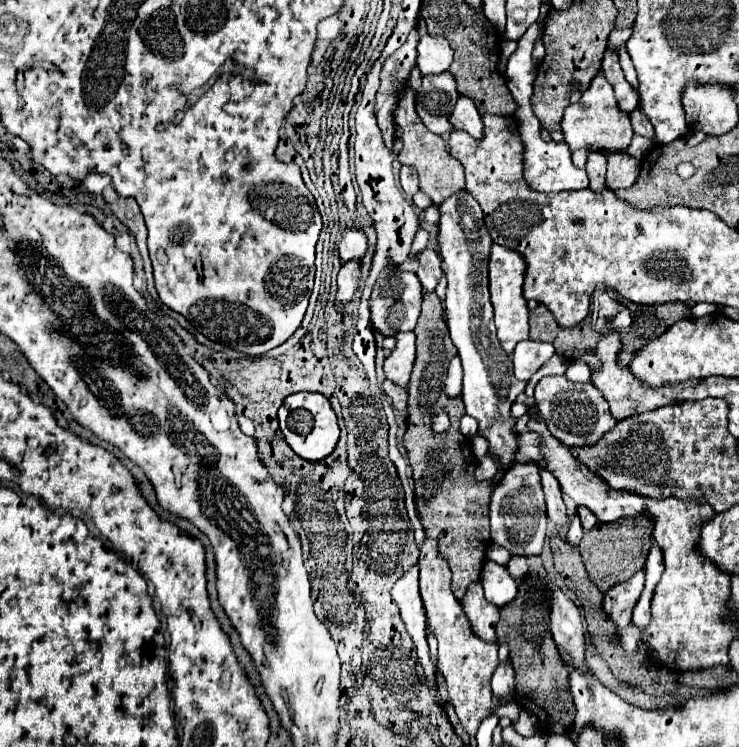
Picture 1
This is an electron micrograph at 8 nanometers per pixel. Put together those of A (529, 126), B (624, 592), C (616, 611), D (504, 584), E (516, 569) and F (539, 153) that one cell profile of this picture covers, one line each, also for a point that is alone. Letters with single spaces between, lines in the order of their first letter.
A F
B C
D
E

